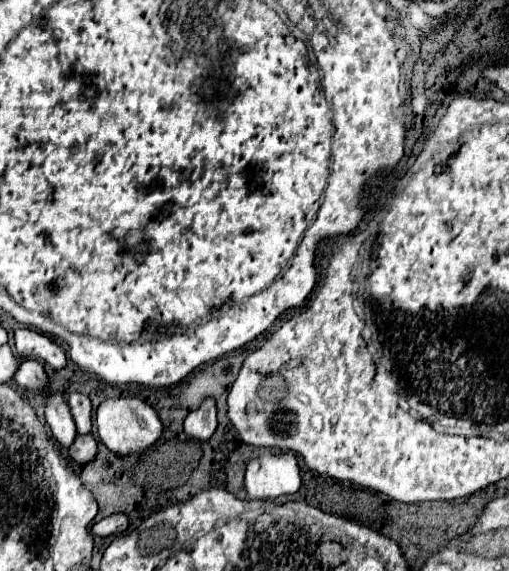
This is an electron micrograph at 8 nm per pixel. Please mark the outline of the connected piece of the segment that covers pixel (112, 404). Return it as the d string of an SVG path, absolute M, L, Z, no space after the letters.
M120 397L120 399L106 399L100 403L96 411L96 425L100 441L116 455L132 455L152 447L162 435L162 421L158 413L144 401L136 397Z

